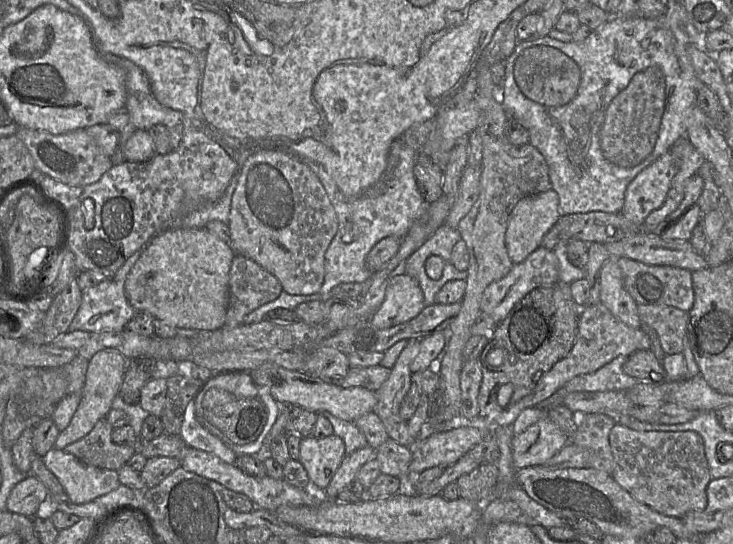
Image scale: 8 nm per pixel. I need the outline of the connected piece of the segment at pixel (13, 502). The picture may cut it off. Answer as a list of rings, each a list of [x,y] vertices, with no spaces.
[[[29,474],[11,490],[6,510],[28,517],[34,517],[40,504],[48,500],[49,491],[34,475]]]

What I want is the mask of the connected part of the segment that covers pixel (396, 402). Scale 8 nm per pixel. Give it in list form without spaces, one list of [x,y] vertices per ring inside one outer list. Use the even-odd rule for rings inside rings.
[[[410,339],[391,368],[388,379],[375,391],[377,404],[373,412],[381,419],[388,437],[410,446],[415,440],[408,431],[407,420],[399,414],[400,404],[411,387],[410,364],[420,348],[420,339]]]

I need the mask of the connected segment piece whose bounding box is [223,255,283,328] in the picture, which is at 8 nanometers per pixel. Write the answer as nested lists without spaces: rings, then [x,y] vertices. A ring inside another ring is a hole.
[[[235,255],[229,277],[229,301],[223,327],[243,324],[246,315],[275,300],[283,291],[279,280],[255,261]]]

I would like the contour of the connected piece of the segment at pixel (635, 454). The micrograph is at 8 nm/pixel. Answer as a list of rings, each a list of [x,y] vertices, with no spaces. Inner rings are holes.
[[[615,424],[609,434],[614,459],[612,477],[638,501],[667,516],[682,518],[691,511],[702,511],[707,506],[706,489],[711,481],[702,437],[695,431],[636,431]]]

